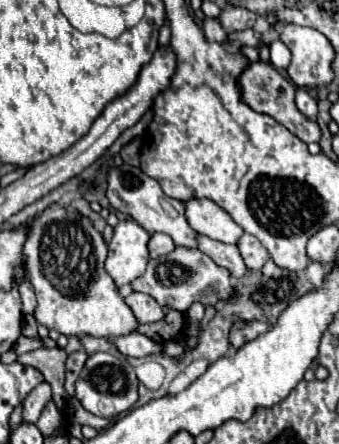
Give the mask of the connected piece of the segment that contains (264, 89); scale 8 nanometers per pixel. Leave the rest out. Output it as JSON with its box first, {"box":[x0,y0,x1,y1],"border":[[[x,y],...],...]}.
{"box":[238,62,322,144],"border":[[[252,62],[250,66],[244,68],[244,72],[240,74],[238,78],[240,82],[240,98],[244,104],[248,104],[252,110],[256,112],[262,112],[262,114],[268,114],[272,116],[276,122],[280,122],[282,126],[286,126],[294,136],[298,136],[302,142],[306,144],[312,144],[312,142],[320,142],[322,138],[322,132],[320,132],[320,126],[316,122],[310,122],[306,120],[296,104],[294,104],[294,94],[296,94],[296,86],[286,78],[282,76],[272,64],[268,62]]]}

